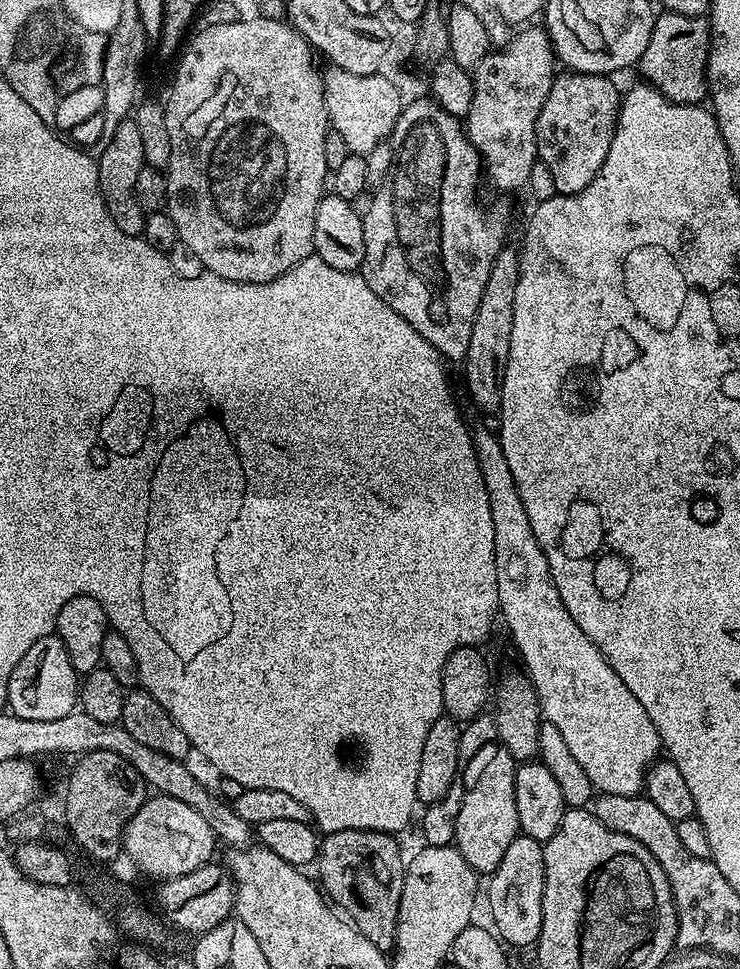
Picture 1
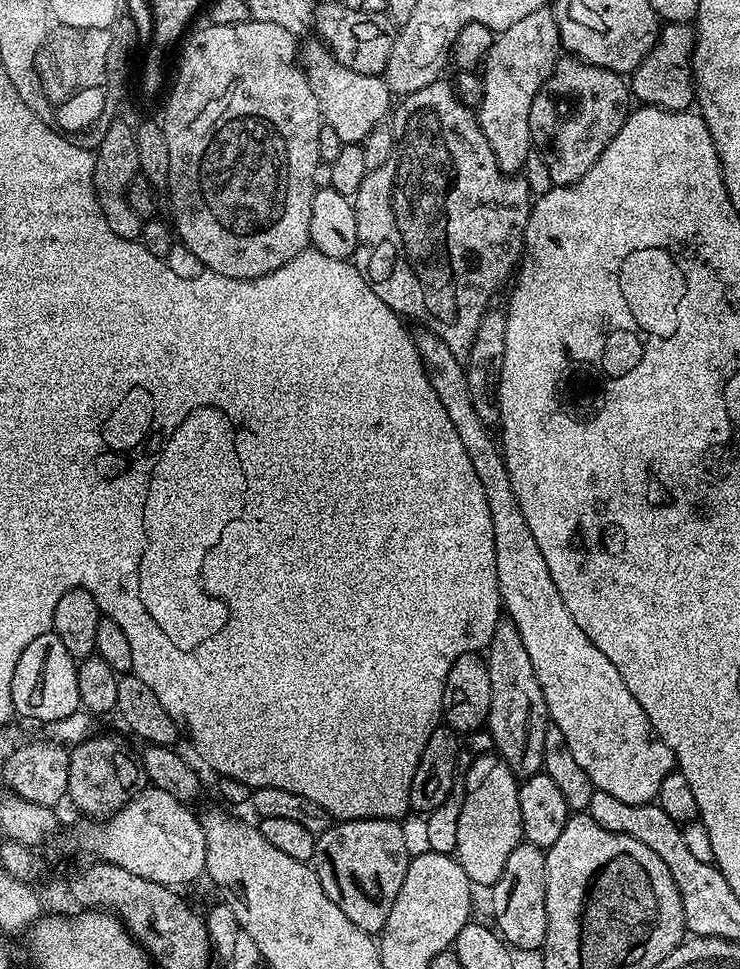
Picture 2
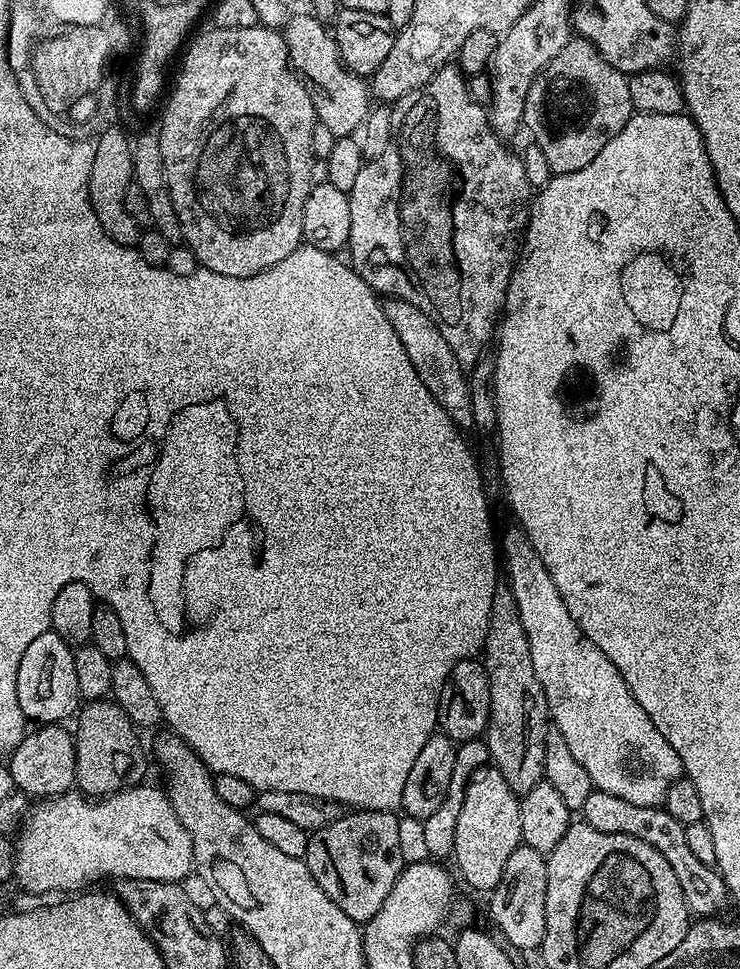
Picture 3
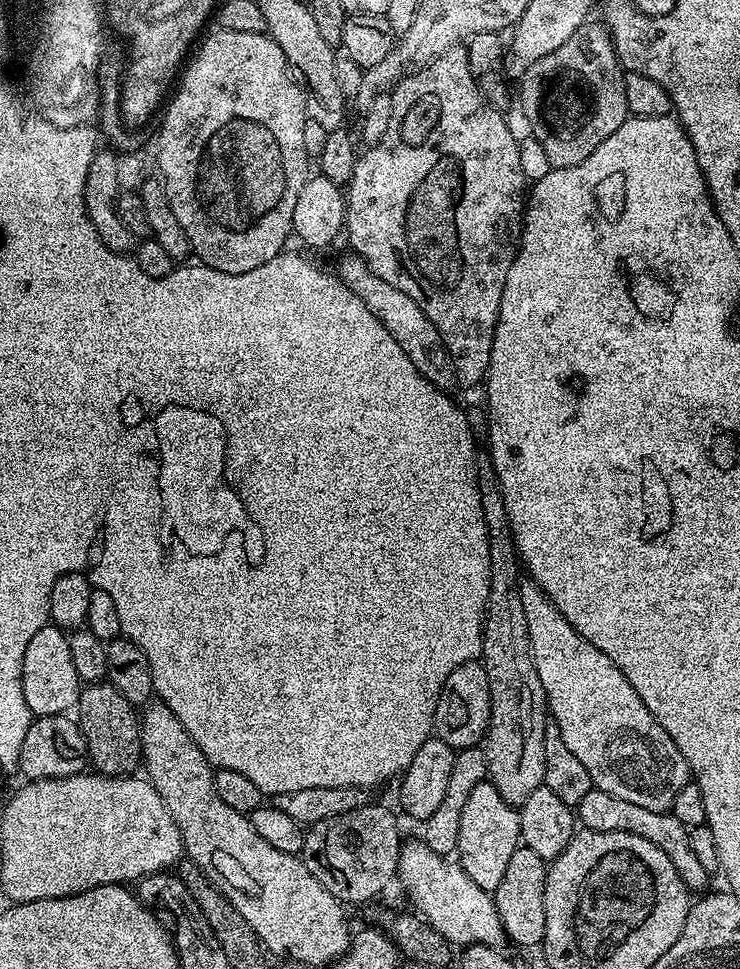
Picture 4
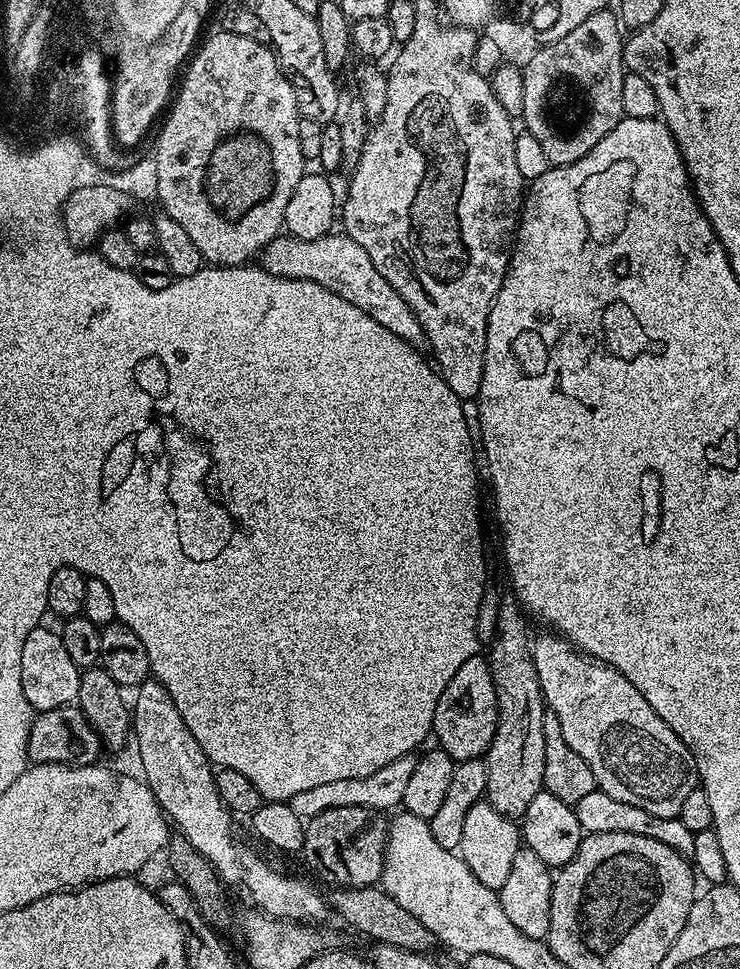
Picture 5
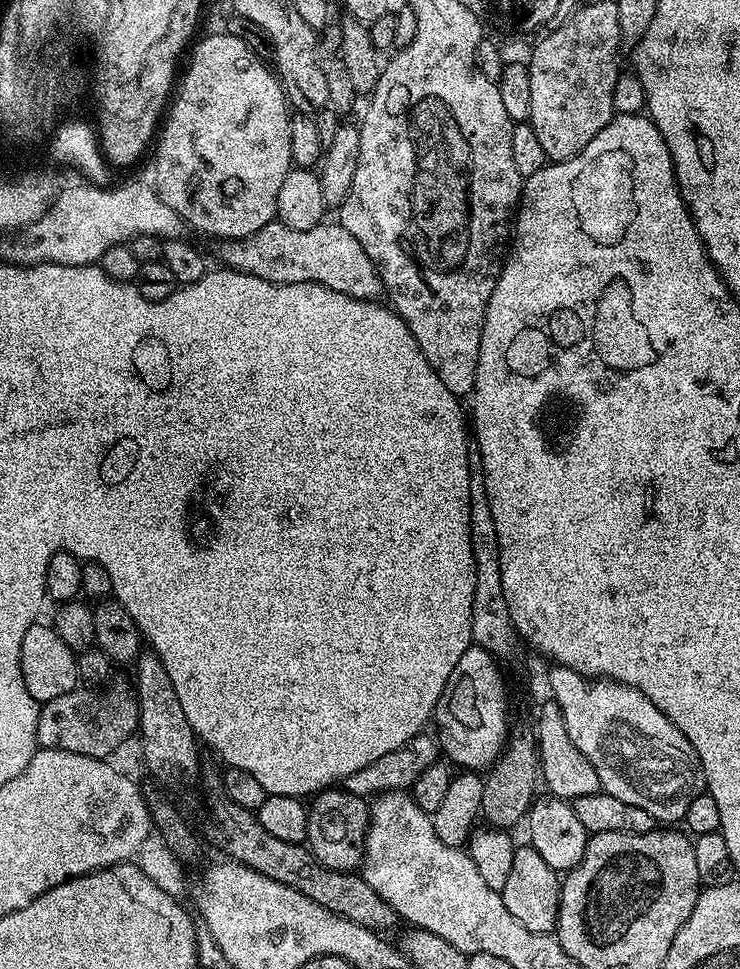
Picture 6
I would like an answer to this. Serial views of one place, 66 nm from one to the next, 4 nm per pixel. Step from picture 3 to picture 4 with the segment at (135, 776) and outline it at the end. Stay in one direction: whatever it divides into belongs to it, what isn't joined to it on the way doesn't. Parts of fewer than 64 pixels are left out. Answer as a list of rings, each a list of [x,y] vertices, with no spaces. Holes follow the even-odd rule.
[[[101,682],[84,684],[80,698],[74,709],[78,717],[80,732],[84,735],[87,759],[97,773],[102,776],[127,776],[141,767],[140,754],[140,716],[137,709],[118,694],[113,684]]]

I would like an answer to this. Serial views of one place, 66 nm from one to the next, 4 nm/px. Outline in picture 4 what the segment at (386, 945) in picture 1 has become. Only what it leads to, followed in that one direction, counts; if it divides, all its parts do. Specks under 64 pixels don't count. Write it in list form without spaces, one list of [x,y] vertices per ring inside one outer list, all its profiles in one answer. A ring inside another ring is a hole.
[[[365,802],[360,808],[338,814],[338,818],[326,818],[326,822],[318,822],[305,831],[299,855],[306,870],[341,904],[368,904],[383,894],[391,880],[393,883],[397,879],[402,839],[397,813],[393,812],[380,804]]]

